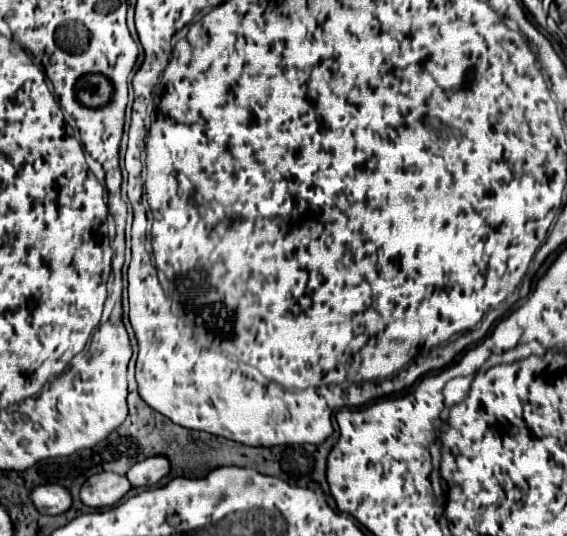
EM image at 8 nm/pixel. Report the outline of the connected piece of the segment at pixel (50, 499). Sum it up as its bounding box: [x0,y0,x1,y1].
[31,484,71,514]

